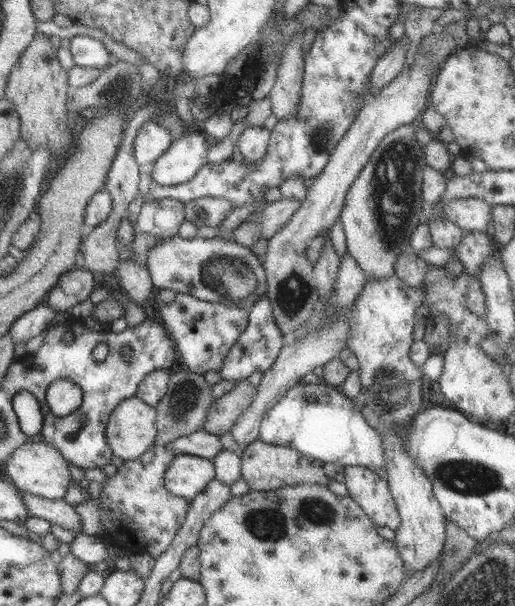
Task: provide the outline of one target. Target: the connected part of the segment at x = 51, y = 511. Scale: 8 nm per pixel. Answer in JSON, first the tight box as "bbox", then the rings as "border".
{"bbox":[19,490,80,531],"border":[[[19,490],[22,496],[22,503],[30,517],[46,519],[68,530],[80,531],[80,515],[74,511],[64,499],[50,500],[35,494]]]}

